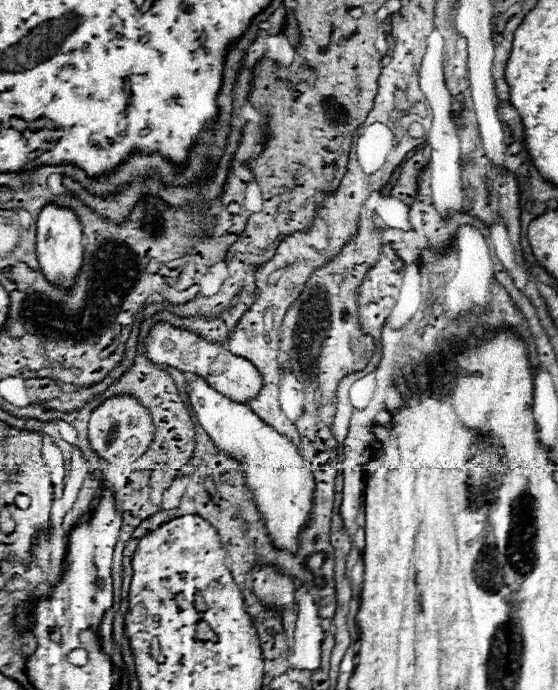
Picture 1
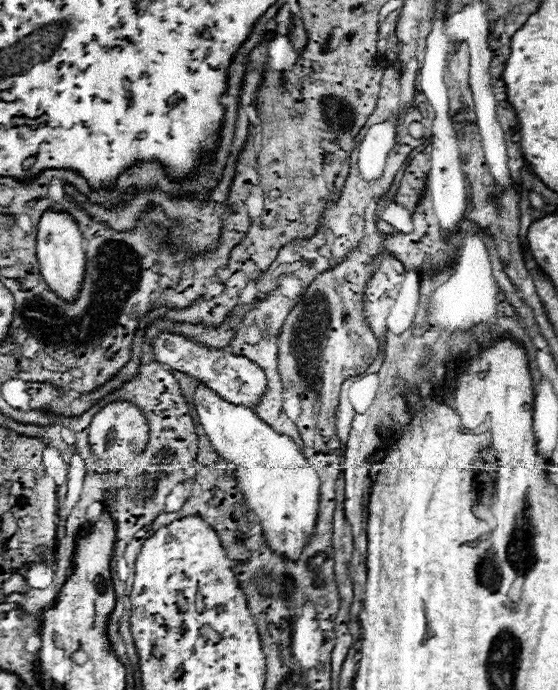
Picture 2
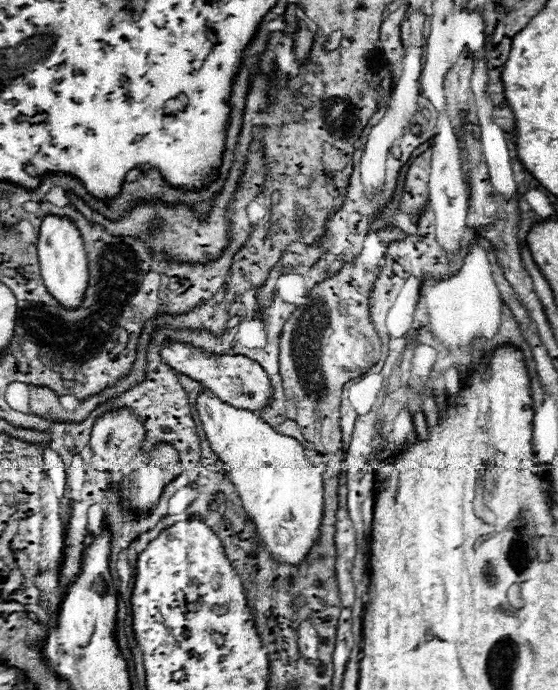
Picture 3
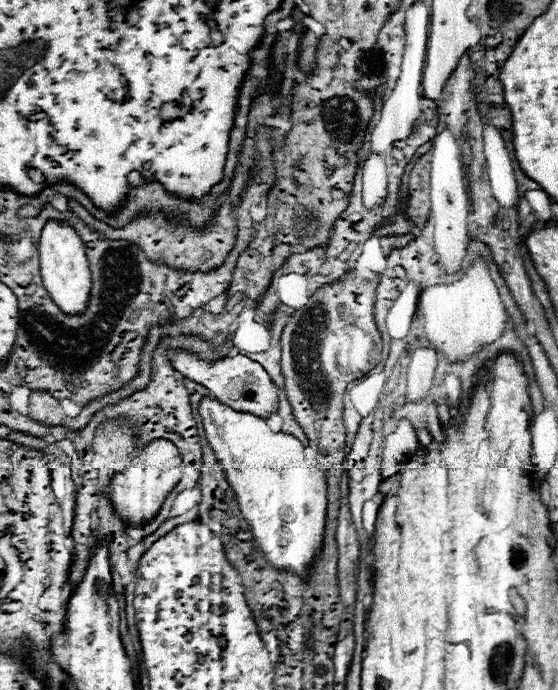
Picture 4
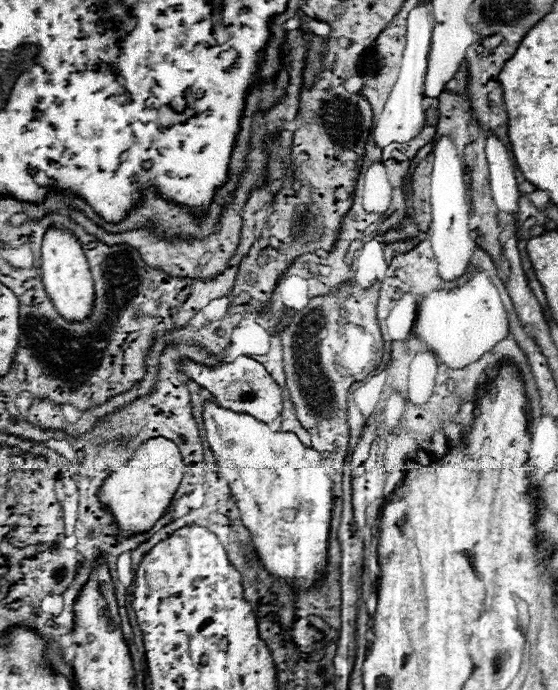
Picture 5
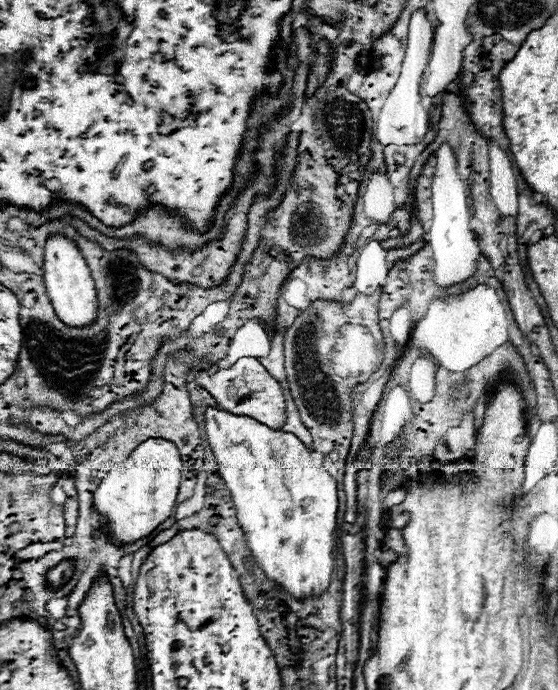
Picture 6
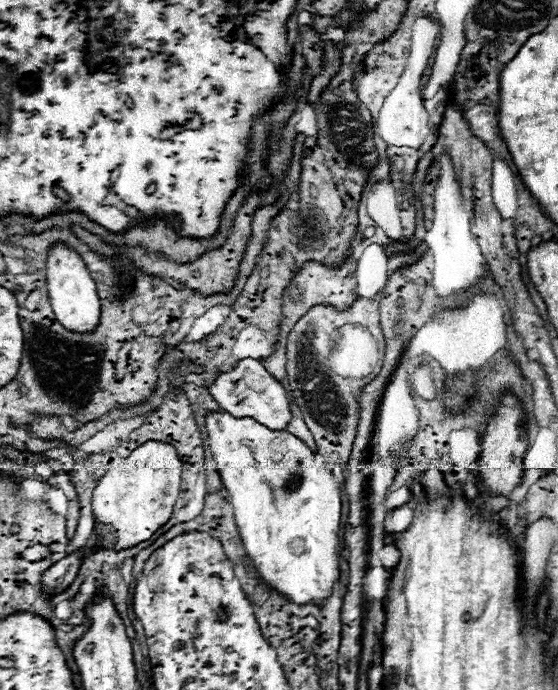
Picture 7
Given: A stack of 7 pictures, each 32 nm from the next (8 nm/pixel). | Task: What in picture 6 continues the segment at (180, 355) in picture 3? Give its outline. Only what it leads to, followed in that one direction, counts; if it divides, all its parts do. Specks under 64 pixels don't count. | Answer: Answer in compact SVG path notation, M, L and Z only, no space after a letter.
M238 358L230 368L208 372L208 370L196 370L190 372L196 382L206 388L218 402L220 408L226 408L228 412L234 412L238 416L254 416L254 420L266 424L266 426L282 426L286 420L286 404L284 404L284 392L280 384L266 372L266 368L256 358Z

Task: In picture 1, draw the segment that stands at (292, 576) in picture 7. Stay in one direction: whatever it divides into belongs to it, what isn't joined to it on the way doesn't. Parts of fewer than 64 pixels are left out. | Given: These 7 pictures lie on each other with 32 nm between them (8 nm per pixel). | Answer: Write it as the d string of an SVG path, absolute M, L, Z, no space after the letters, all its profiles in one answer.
M196 374L186 376L188 402L196 412L198 422L210 434L214 444L224 450L230 458L238 460L244 470L246 484L252 488L254 502L264 516L268 536L274 546L288 550L296 548L298 530L308 520L308 510L312 506L314 478L310 468L304 466L296 446L266 422L262 422L246 404L234 402L228 396L212 388L204 378Z

